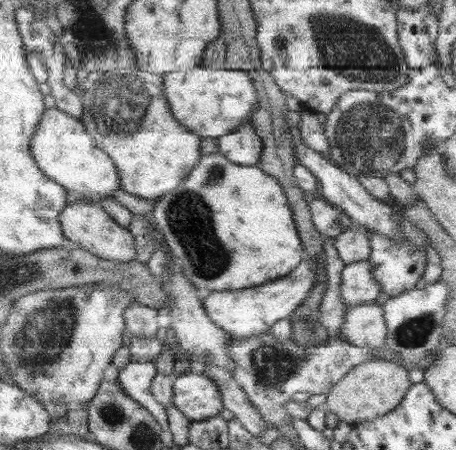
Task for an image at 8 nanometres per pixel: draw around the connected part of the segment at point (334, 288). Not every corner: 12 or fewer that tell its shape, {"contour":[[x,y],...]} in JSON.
{"contour":[[324,236],[327,291],[321,323],[341,336],[350,308],[341,295],[342,261],[333,237]]}

